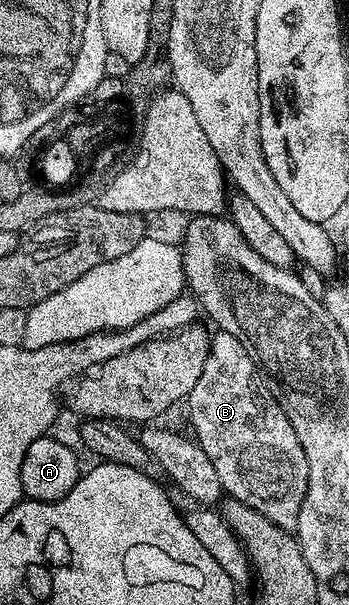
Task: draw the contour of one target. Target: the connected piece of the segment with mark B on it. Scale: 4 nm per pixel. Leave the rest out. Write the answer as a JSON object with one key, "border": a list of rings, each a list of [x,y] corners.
{"border":[[[214,331],[209,338],[207,362],[203,362],[199,382],[195,382],[187,397],[189,420],[193,423],[192,435],[203,454],[207,454],[211,460],[211,466],[215,466],[215,474],[219,474],[222,489],[232,499],[251,506],[251,510],[257,510],[275,526],[293,530],[299,522],[299,506],[303,506],[303,498],[307,494],[307,458],[280,403],[273,401],[272,404],[261,393],[261,388],[257,385],[257,372],[259,373],[258,365],[243,342],[235,338],[235,334]]]}

